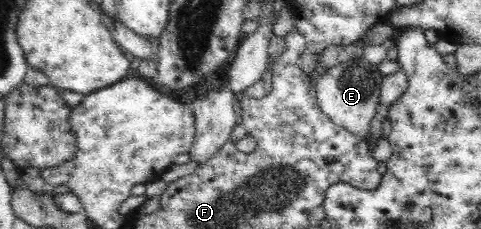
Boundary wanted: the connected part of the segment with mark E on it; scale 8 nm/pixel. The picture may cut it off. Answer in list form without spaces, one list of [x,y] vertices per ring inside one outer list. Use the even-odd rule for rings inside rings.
[[[365,58],[350,60],[328,68],[315,84],[317,102],[321,110],[336,126],[345,128],[354,136],[367,139],[370,135],[370,123],[375,116],[379,104],[382,77],[377,66],[370,64]]]

